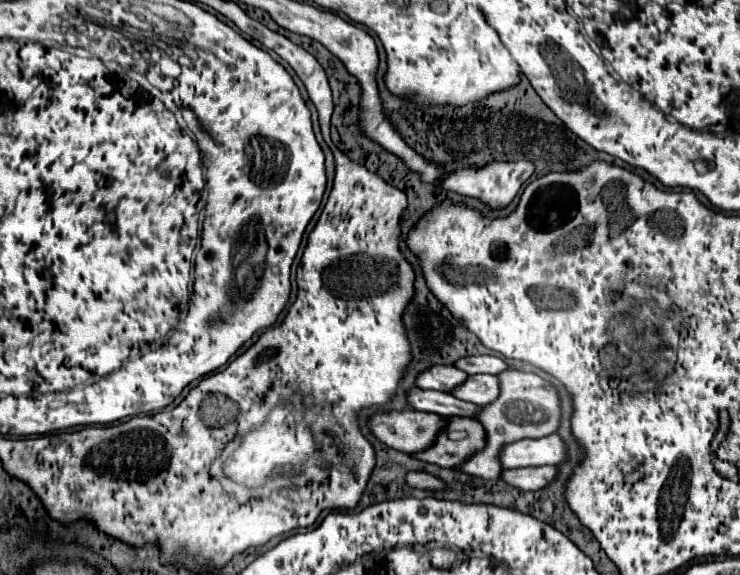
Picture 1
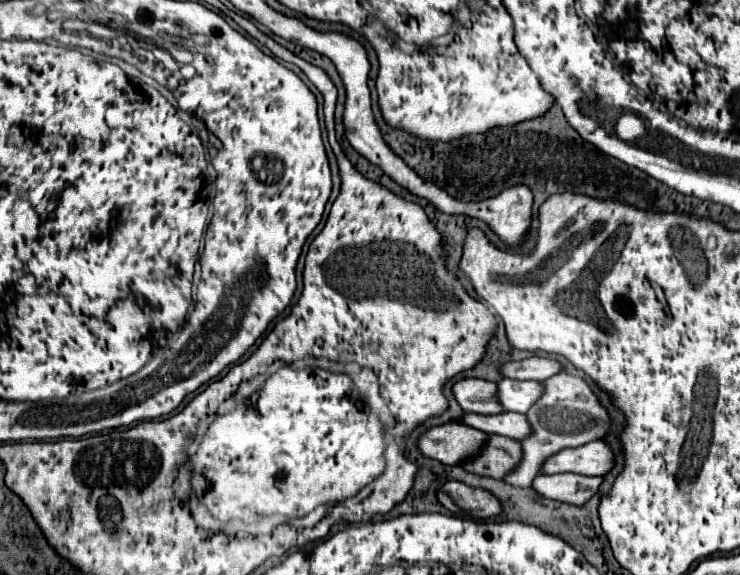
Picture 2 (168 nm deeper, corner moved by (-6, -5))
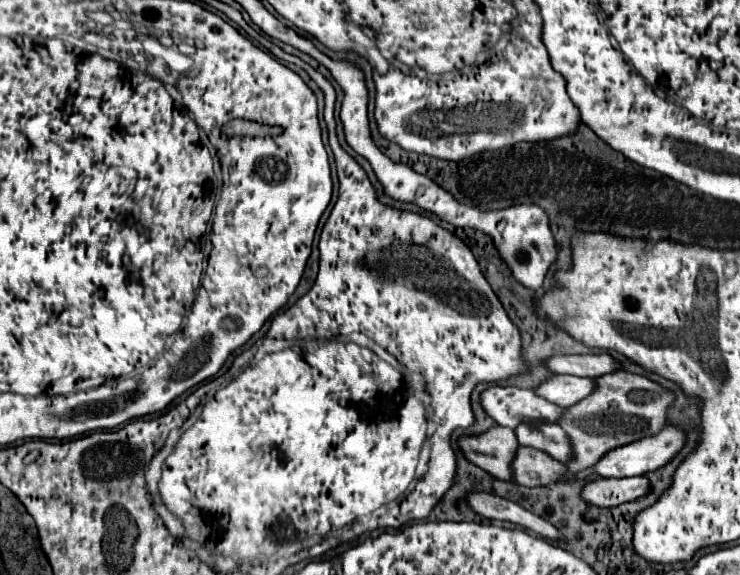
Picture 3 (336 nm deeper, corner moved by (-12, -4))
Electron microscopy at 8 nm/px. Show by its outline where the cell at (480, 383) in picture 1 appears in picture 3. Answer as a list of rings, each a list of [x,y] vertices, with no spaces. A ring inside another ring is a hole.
[[[554,375],[552,379],[544,381],[536,389],[536,393],[540,393],[540,397],[556,405],[572,407],[584,397],[588,397],[590,393],[594,393],[594,389],[596,389],[596,379],[574,377],[574,375]]]

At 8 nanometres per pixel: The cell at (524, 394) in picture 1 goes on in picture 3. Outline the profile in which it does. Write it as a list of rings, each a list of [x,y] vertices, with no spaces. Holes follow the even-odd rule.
[[[616,371],[610,375],[602,375],[596,379],[596,393],[580,401],[568,409],[568,421],[564,421],[564,431],[572,437],[572,445],[576,449],[576,461],[566,465],[572,473],[580,469],[588,469],[600,461],[608,451],[638,441],[642,437],[656,435],[666,427],[668,409],[674,403],[674,393],[662,387],[660,383],[626,371]]]

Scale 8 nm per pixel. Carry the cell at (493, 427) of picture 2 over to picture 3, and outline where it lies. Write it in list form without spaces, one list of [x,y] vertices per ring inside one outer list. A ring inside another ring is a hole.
[[[520,425],[516,437],[520,445],[540,449],[560,463],[568,463],[574,455],[572,443],[560,425]]]

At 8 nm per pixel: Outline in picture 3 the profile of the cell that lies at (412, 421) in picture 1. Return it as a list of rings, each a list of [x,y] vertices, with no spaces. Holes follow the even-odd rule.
[[[492,427],[476,437],[460,437],[464,455],[502,481],[514,481],[512,461],[520,447],[516,433],[508,427]]]

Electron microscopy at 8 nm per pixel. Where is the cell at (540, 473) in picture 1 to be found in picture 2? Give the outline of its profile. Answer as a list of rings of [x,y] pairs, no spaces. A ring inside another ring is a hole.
[[[552,474],[552,476],[536,476],[532,488],[552,500],[568,502],[582,506],[586,500],[594,496],[602,478],[582,476],[582,474]]]

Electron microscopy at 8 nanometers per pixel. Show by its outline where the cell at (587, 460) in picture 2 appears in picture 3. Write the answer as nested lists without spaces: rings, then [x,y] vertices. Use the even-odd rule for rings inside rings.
[[[668,425],[658,435],[652,435],[652,437],[634,441],[630,445],[624,445],[620,449],[614,449],[612,453],[606,453],[596,467],[590,467],[590,469],[580,471],[576,477],[578,479],[584,479],[590,473],[598,473],[600,477],[634,477],[634,475],[644,475],[644,473],[650,473],[650,471],[656,471],[656,469],[668,465],[682,451],[684,443],[686,443],[684,431],[680,427],[676,427],[676,425]]]

